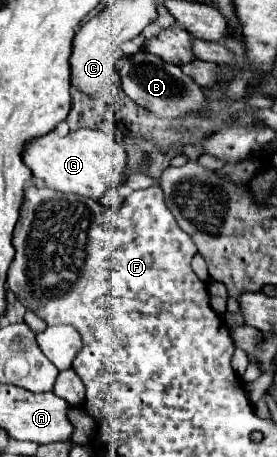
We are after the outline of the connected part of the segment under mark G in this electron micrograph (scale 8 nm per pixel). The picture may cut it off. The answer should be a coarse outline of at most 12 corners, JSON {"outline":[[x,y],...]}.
{"outline":[[102,130],[50,132],[22,158],[48,188],[102,200],[126,152]]}

